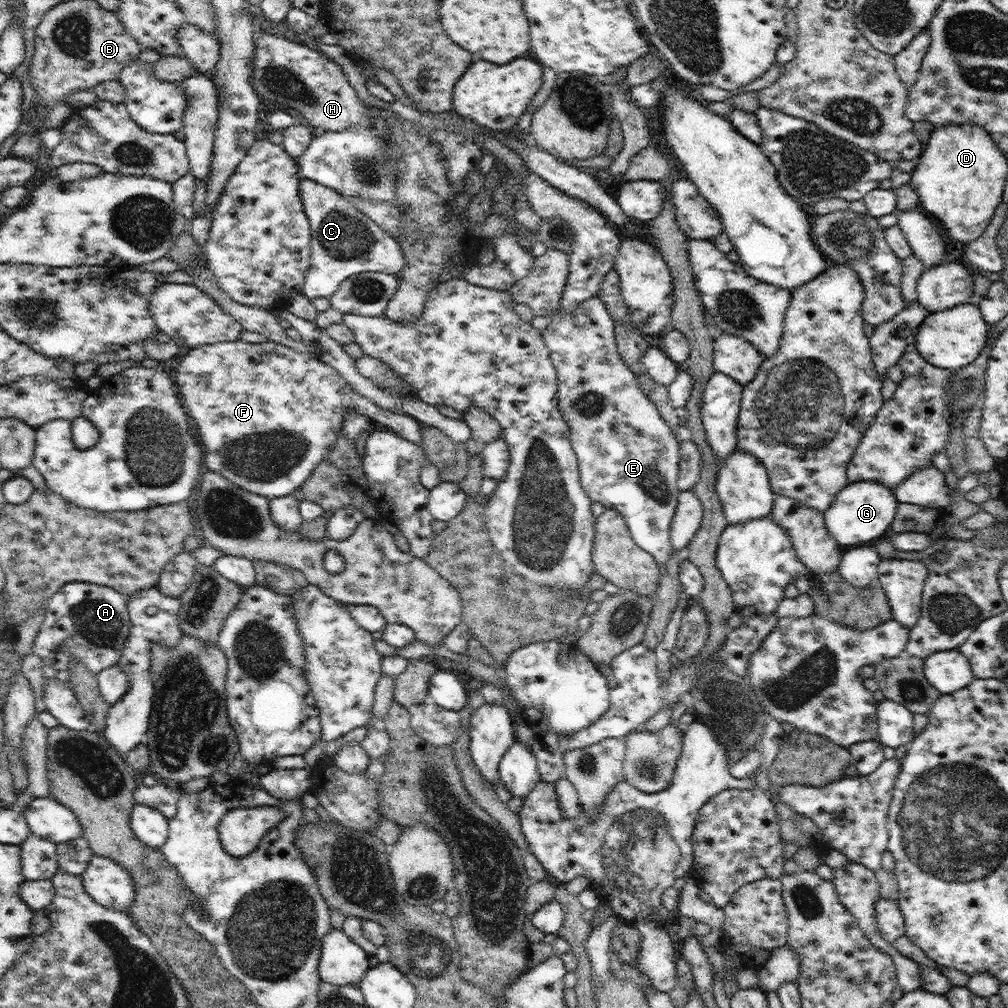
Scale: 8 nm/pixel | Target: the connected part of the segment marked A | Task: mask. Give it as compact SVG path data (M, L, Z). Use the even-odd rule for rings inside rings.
M69 582L49 598L32 652L42 657L44 676L60 679L74 690L68 672L70 663L84 663L94 675L110 668L118 662L130 627L128 595L96 583Z

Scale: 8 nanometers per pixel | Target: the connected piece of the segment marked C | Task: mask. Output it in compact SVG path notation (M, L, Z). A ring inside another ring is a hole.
M300 178L300 200L311 231L310 267L301 292L306 298L329 300L344 280L362 272L397 275L404 269L404 255L397 240L338 194L338 191L313 180Z

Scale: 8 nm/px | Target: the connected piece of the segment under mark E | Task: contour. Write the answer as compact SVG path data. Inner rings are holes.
M598 296L580 304L570 315L556 312L541 333L557 371L560 412L570 428L570 442L578 458L583 489L591 502L600 502L605 510L616 510L624 518L634 542L642 550L650 552L662 568L673 553L670 526L680 494L677 487L680 443L676 433L661 418L652 400L644 394L639 386L639 378L620 358L615 340L615 320L610 317Z

